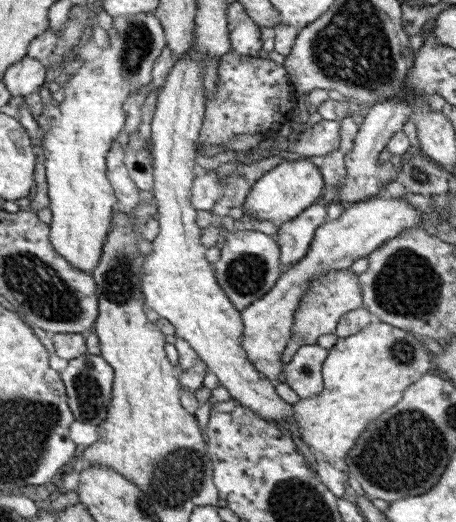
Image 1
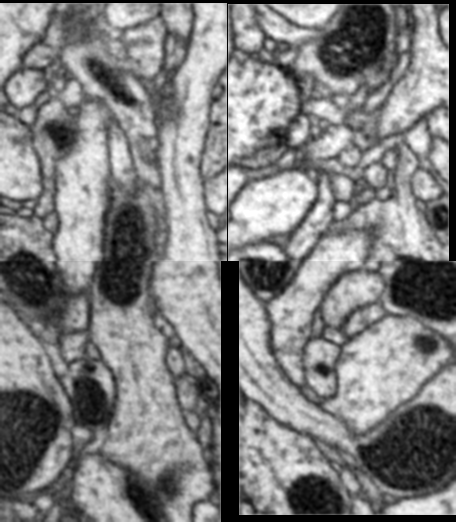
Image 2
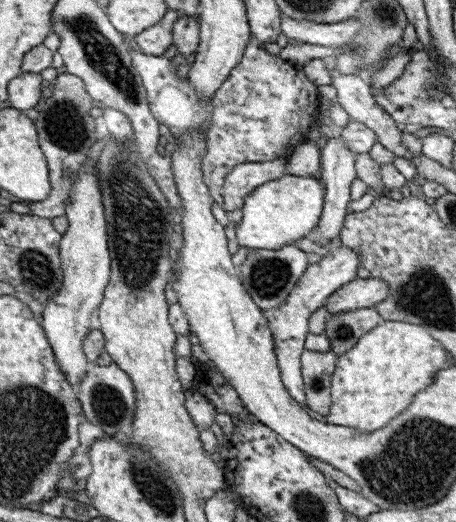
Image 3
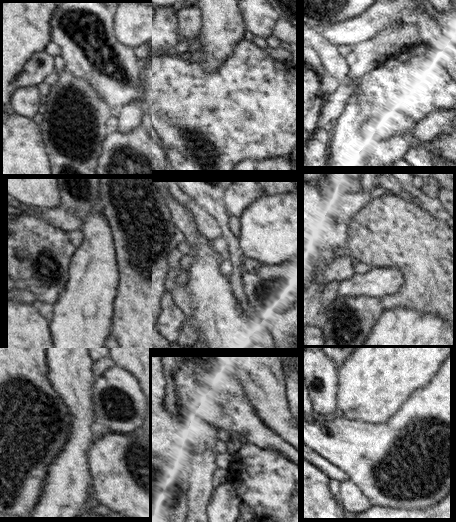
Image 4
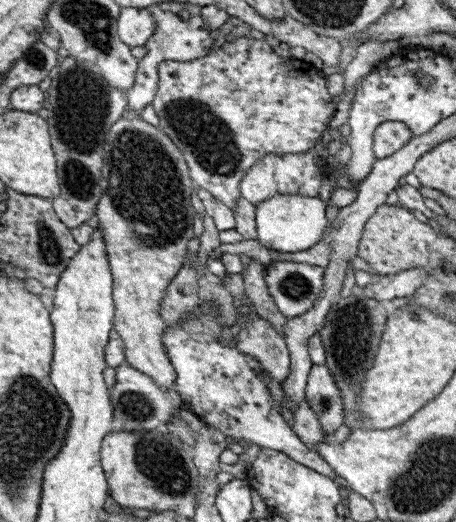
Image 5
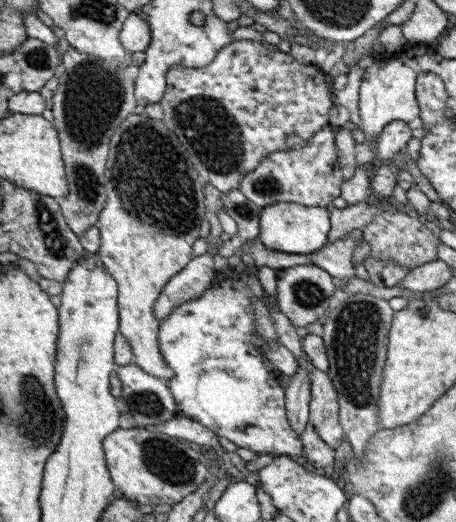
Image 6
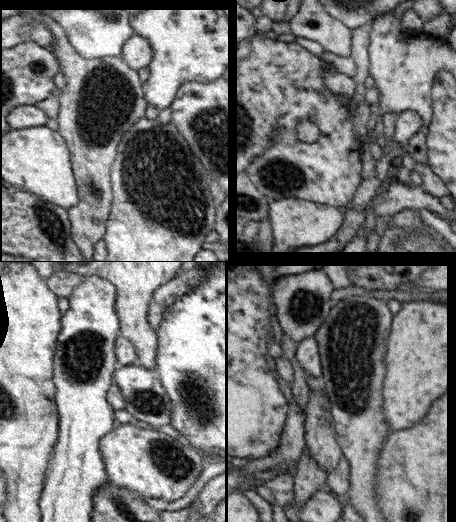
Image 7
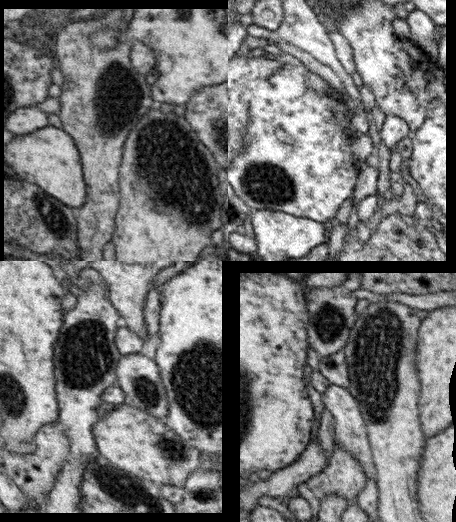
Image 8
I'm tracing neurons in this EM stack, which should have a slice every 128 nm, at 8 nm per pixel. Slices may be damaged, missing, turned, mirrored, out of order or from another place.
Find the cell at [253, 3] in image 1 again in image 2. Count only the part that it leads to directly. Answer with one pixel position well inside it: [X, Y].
[277, 28]

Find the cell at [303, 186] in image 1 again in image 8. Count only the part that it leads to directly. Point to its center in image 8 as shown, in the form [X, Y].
[281, 237]

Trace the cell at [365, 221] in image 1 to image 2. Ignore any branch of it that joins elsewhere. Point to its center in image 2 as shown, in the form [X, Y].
[292, 312]

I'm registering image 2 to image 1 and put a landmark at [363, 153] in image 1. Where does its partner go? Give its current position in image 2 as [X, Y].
[356, 157]

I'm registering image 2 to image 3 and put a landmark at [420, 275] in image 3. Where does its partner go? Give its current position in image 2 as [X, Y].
[430, 267]

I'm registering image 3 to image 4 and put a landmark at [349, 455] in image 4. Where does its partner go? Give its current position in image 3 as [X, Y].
[353, 463]

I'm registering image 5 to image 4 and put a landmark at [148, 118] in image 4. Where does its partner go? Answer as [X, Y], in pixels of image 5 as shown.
[147, 111]

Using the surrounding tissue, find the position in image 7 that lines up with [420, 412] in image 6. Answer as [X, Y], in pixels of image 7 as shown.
[411, 416]

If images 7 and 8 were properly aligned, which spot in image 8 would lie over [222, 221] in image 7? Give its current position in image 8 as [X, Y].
[225, 220]

